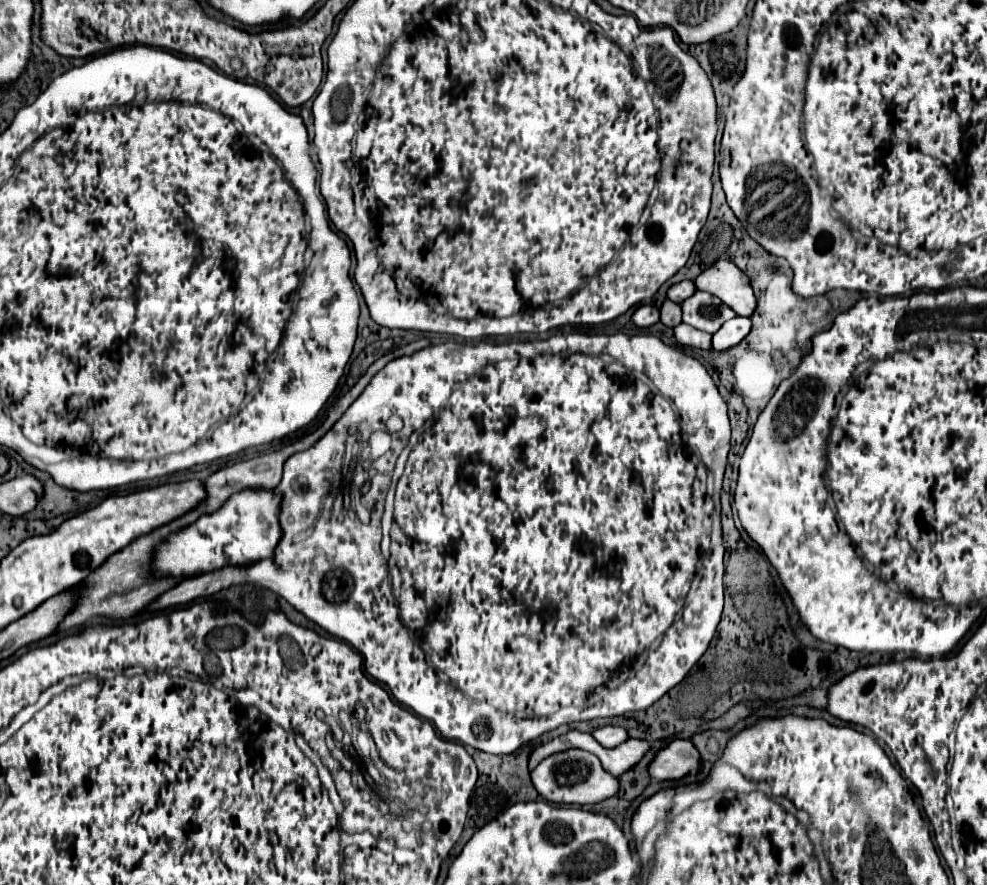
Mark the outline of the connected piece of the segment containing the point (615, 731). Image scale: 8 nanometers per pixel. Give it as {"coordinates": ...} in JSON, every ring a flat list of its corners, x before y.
{"coordinates":[[606,725,600,727,592,733,596,737,598,743,602,743,604,747,618,747,620,743,624,743,628,739,628,733,624,727,616,727,616,725]]}

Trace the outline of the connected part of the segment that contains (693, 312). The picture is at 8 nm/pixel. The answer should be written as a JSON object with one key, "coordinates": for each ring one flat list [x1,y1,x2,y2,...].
{"coordinates":[[696,291,690,299,686,299,682,303,682,311,684,323,706,333,716,333,728,319,736,317,736,313,728,309,728,305,704,291]]}

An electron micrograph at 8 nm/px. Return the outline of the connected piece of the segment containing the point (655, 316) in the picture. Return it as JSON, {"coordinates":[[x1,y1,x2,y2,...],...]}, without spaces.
{"coordinates":[[642,305,636,309,636,313,632,315,632,321,638,325,638,327,650,327,654,323,660,321,660,311,658,307,654,305]]}

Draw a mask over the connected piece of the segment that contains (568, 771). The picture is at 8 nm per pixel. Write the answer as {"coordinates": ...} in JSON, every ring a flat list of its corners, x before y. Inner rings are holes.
{"coordinates":[[568,749,546,757,532,771,532,783,540,793,540,797,544,797,546,801,566,803,566,805,594,805,618,795,620,791,620,779,610,775,602,767,602,763,598,763,596,755,580,749]]}

